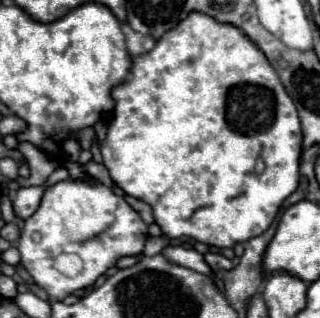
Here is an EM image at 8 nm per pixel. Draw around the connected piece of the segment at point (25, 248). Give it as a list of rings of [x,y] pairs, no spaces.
[[[66,179],[46,189],[38,211],[26,219],[26,225],[22,229],[22,235],[16,247],[22,257],[20,263],[26,267],[34,283],[46,291],[48,301],[62,301],[66,295],[72,295],[74,291],[92,287],[96,279],[104,275],[110,267],[114,267],[120,257],[140,255],[144,249],[146,237],[148,237],[148,225],[124,201],[124,197],[114,195],[108,187],[104,187],[98,181],[92,181],[90,185],[86,181]]]

